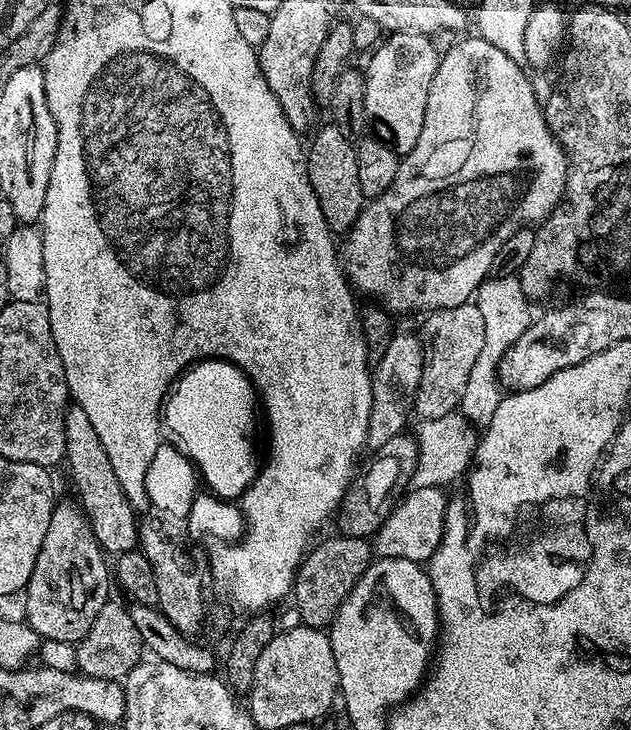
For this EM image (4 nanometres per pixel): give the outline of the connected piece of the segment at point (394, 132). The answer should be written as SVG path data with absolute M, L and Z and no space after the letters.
M393 32L367 60L368 68L364 72L366 114L373 125L377 124L375 135L397 154L414 150L420 141L422 122L426 118L430 82L434 82L434 74L440 65L440 55L434 50L432 37Z

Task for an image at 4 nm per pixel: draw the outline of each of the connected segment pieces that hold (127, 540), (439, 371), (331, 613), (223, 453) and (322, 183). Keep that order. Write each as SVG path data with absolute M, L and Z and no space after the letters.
M69 407L66 418L66 450L64 459L66 469L72 475L72 484L76 487L78 503L84 509L84 516L90 522L94 538L101 549L109 557L117 558L127 551L134 551L140 543L140 528L136 519L138 513L130 506L126 494L122 494L122 485L114 474L114 466L110 466L110 458L106 458L106 450L102 450L102 441L90 423L86 410Z
M474 302L450 306L423 317L423 346L426 349L421 384L417 388L414 412L420 420L442 418L459 409L466 382L478 361L485 341L485 321Z
M335 534L329 540L324 540L320 545L317 543L300 561L300 568L296 571L296 583L294 585L294 600L296 596L296 612L299 623L308 628L327 629L335 617L336 611L342 606L343 600L355 588L355 583L361 578L368 565L374 560L374 548L365 537L346 536Z
M203 360L192 365L176 381L168 394L163 411L165 427L172 430L180 440L179 445L195 466L201 479L208 484L207 489L222 499L236 500L243 496L259 472L256 464L254 434L256 432L256 412L258 416L258 396L240 368L225 360Z
M334 123L317 127L311 137L312 148L307 149L308 181L318 198L318 206L326 218L329 228L336 234L347 234L352 223L358 218L366 203L362 194L362 186L358 186L358 158L356 144L348 139Z

